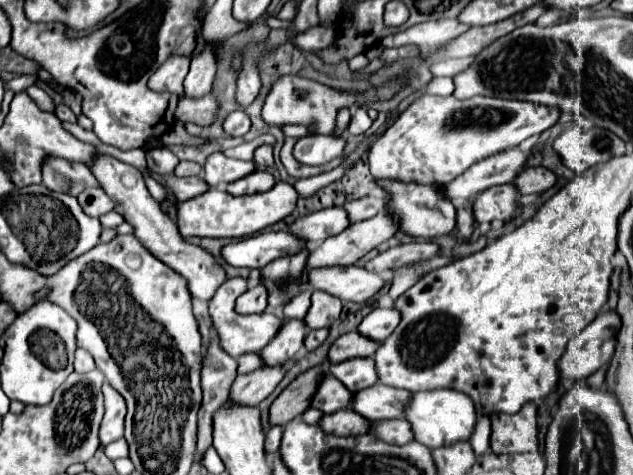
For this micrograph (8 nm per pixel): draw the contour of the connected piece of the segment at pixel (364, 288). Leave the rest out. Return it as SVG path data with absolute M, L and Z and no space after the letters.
M327 266L307 272L307 286L329 292L341 300L367 302L385 284L383 274L367 272L359 266Z

